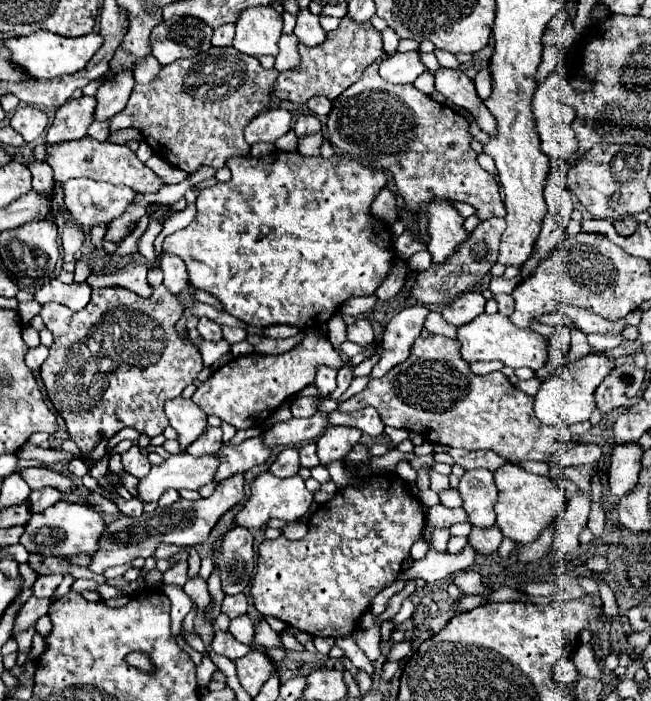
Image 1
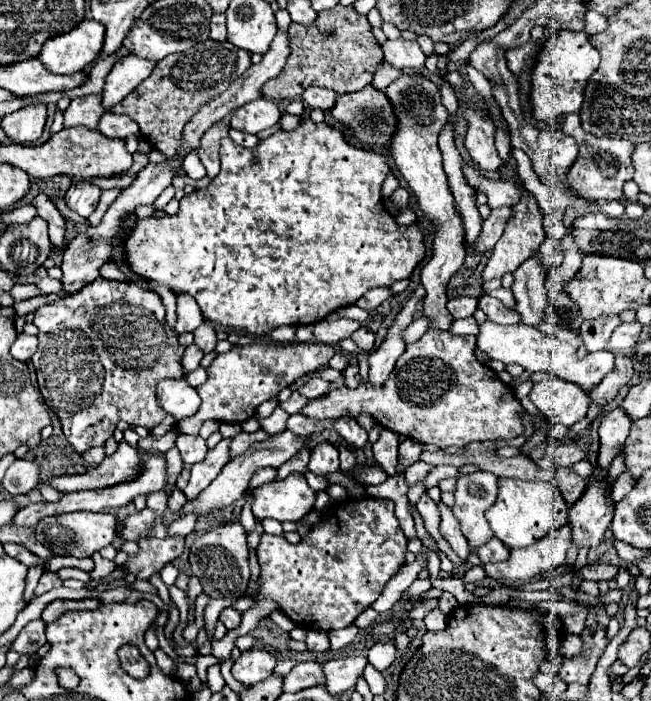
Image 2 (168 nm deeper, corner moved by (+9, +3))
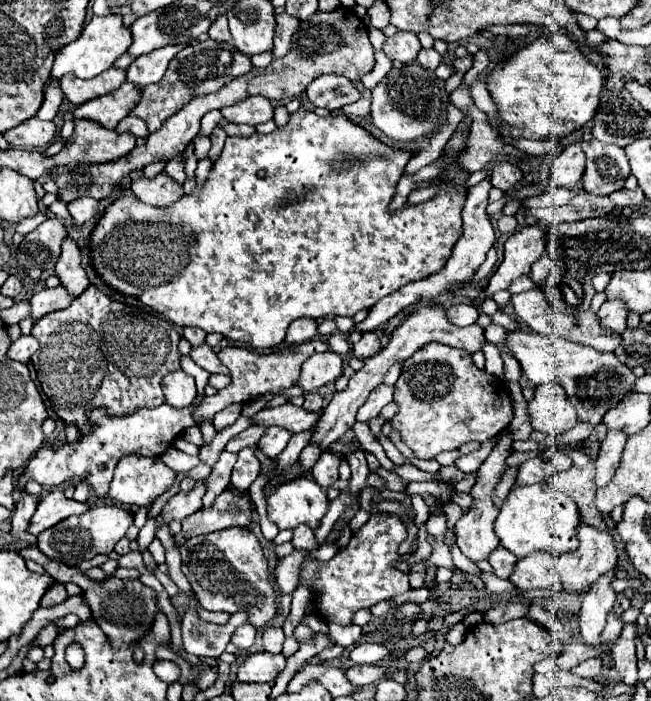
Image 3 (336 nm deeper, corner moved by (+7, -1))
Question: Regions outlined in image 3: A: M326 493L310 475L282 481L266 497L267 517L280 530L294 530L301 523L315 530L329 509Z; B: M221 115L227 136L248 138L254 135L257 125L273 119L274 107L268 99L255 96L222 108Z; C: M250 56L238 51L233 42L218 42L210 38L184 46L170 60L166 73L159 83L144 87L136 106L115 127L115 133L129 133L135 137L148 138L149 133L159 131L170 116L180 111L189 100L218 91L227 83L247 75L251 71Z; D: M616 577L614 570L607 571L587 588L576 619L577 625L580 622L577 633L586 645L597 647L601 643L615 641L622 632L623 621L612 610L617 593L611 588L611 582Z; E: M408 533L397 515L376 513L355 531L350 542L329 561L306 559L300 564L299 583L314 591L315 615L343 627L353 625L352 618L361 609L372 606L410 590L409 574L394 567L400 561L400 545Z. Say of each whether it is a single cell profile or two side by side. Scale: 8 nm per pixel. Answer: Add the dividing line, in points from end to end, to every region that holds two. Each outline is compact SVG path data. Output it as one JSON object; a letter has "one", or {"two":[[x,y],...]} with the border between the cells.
{"A":"one","B":{"two":[[224,121],[248,124],[254,127]]},"C":{"two":[[128,114],[140,118],[145,123],[149,132]]},"D":{"two":[[611,610],[606,614],[605,626],[600,635],[601,642]]},"E":"one"}

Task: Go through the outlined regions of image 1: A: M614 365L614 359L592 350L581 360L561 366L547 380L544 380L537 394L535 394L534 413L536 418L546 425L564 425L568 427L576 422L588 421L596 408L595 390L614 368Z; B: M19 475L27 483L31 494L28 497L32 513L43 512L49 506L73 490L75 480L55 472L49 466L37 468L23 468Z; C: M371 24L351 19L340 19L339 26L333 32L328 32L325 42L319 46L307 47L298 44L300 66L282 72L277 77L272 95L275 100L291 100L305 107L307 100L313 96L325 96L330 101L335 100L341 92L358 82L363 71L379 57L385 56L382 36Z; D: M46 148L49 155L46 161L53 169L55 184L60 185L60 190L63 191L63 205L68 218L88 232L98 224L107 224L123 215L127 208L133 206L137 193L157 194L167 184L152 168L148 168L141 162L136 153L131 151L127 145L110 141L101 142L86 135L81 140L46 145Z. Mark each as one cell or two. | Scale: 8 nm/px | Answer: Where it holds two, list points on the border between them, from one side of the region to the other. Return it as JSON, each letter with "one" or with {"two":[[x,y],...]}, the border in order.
{"A":"one","B":{"two":[[31,491],[51,486],[64,494]]},"C":"one","D":{"two":[[59,184],[70,177],[88,177],[90,179],[126,185],[136,193]]}}

